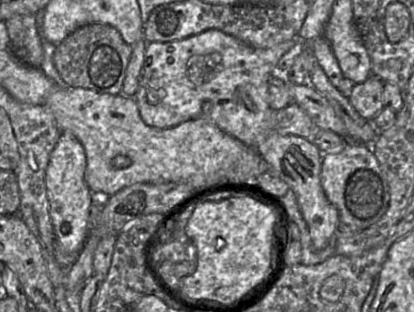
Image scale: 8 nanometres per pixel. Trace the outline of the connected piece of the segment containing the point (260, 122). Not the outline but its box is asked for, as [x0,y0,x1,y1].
[134,29,339,250]

